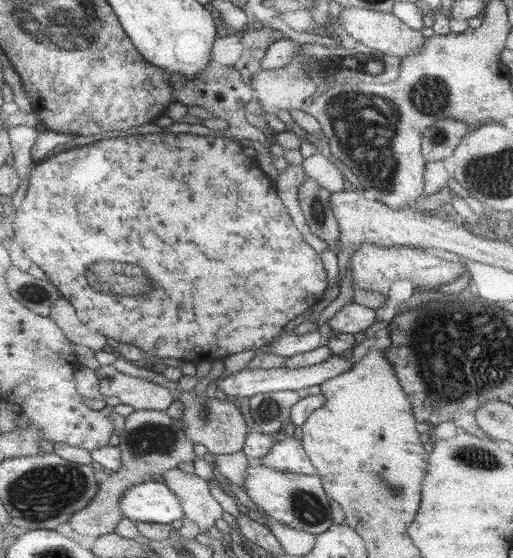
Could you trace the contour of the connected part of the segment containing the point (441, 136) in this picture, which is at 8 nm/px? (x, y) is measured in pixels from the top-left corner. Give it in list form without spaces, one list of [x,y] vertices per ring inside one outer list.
[[[447,118],[427,129],[422,141],[422,153],[427,162],[450,162],[456,148],[469,134],[467,123],[459,119]]]

